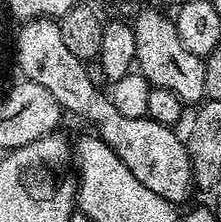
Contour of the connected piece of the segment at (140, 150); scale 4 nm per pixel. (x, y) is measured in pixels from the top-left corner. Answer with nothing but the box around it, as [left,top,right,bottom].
[16,17,194,203]

